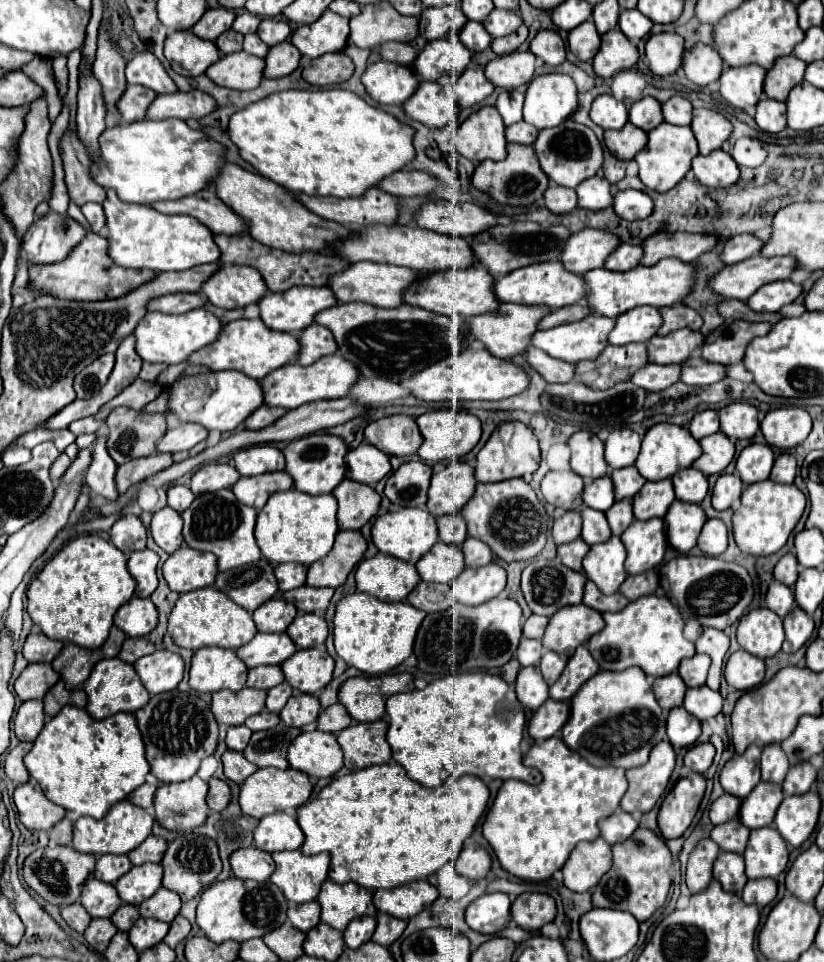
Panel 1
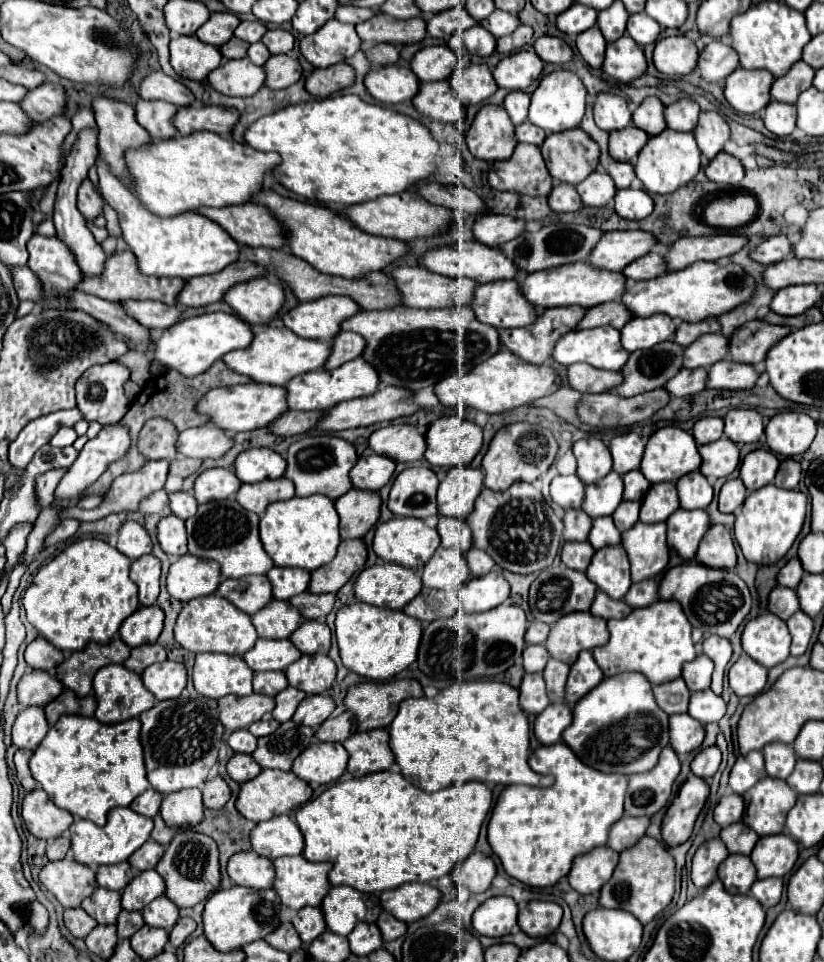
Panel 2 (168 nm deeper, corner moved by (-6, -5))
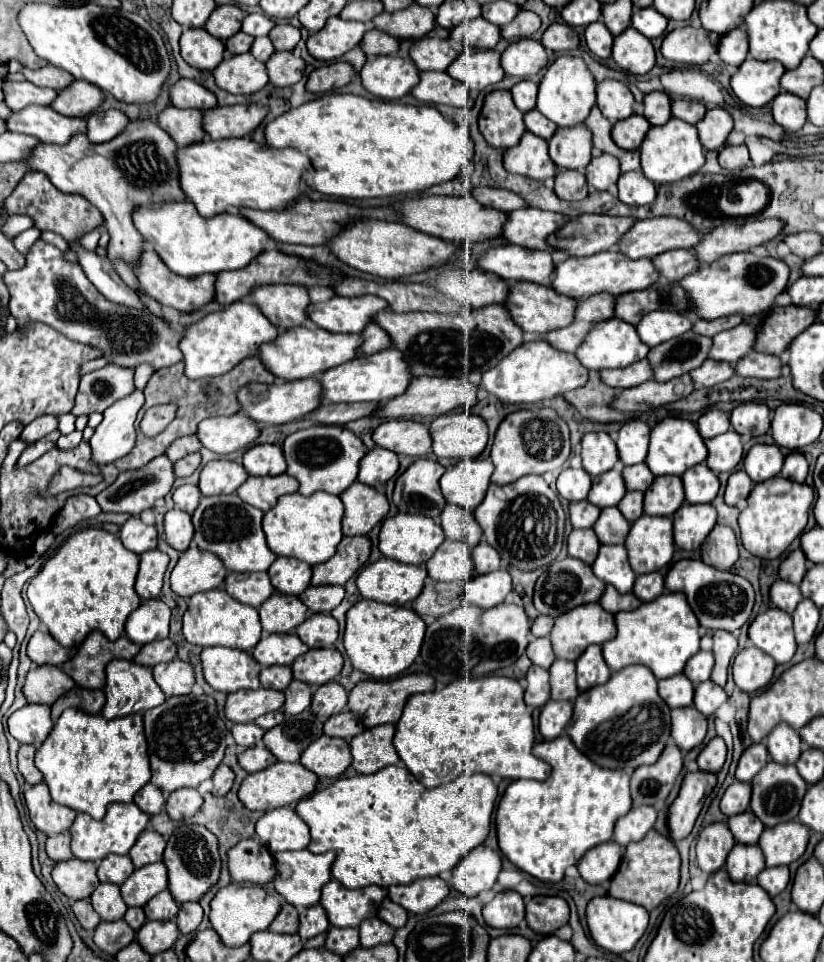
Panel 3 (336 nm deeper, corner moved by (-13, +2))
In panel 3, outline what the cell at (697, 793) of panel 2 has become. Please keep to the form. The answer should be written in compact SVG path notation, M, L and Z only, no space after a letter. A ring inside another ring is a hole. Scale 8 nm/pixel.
M687 772L681 790L669 806L669 834L673 840L683 840L691 834L693 824L703 808L705 796L715 788L715 774L709 772Z

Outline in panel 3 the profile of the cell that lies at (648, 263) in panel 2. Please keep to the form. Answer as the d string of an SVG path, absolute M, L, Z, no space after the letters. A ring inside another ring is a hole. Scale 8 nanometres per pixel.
M669 250L653 258L655 268L665 276L669 282L679 282L685 278L685 274L693 274L693 270L699 270L701 264L697 264L697 258L691 250Z

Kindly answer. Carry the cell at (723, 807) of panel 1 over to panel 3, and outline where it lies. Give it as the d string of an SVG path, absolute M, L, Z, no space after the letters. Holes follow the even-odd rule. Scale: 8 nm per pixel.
M735 780L723 794L721 798L721 812L725 816L735 816L741 814L749 808L749 800L751 800L751 784L747 782L739 782Z

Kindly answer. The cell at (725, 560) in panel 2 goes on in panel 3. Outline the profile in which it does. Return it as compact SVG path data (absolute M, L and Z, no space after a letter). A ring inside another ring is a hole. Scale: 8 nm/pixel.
M717 524L701 546L701 560L719 570L729 570L739 560L739 546L735 532L729 526Z

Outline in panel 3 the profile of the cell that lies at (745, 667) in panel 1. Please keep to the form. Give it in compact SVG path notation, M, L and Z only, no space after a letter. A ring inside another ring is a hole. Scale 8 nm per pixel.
M749 646L735 656L731 670L733 670L735 686L739 690L757 692L771 682L775 660L765 652L761 652L759 648Z

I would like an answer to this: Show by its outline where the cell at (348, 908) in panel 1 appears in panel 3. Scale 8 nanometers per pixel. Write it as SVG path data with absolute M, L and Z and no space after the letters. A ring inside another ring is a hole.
M329 880L323 886L321 906L325 908L327 918L333 926L357 928L365 918L377 914L377 908L385 896L387 890L381 886L349 890L337 880Z

